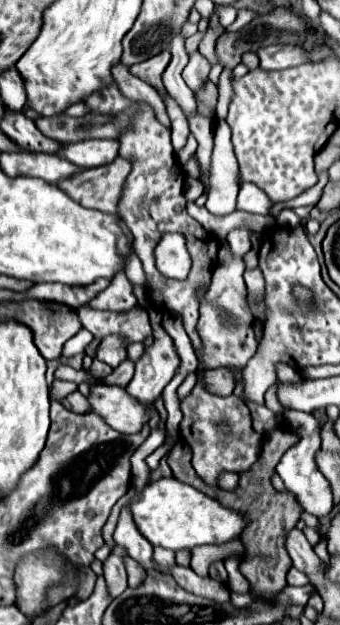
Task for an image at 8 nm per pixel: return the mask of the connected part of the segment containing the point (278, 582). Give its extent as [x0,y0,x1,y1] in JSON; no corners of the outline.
[168,426,302,596]

